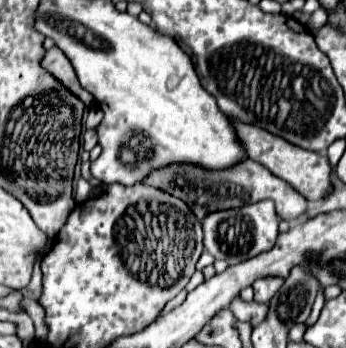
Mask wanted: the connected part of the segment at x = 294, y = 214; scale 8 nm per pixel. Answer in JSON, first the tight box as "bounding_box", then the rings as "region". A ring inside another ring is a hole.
{"bounding_box":[146,159,308,221],"region":[[[244,159],[242,163],[238,163],[238,167],[232,167],[232,171],[200,171],[198,167],[190,165],[174,165],[152,173],[146,179],[146,183],[170,191],[172,195],[186,201],[194,211],[194,215],[198,217],[198,221],[202,221],[210,211],[242,207],[264,199],[272,199],[276,203],[276,211],[284,221],[296,221],[308,209],[308,201],[296,189],[292,189],[286,181],[278,179],[276,175],[270,175],[270,171],[264,165],[252,159]]]}

